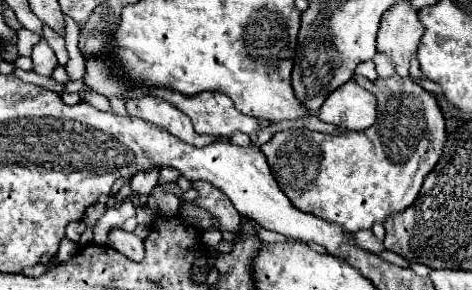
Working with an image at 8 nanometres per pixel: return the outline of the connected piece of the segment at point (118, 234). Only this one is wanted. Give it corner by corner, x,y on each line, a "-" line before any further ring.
114,229
108,235
108,245
132,261
144,259
144,241
138,239
134,233
126,233
122,229

